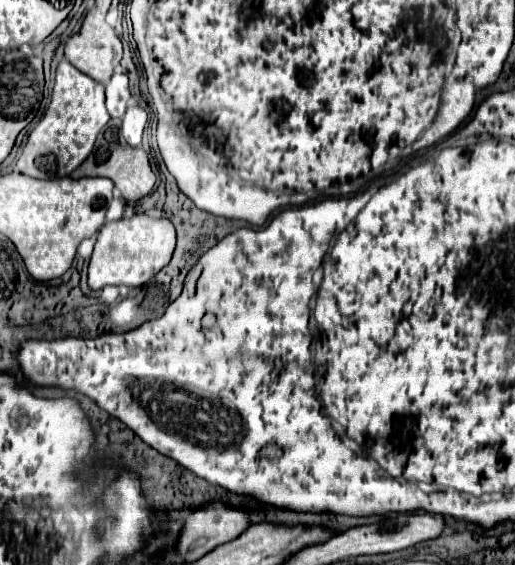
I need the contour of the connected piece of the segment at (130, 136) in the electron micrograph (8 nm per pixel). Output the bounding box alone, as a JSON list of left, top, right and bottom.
[123,107,147,147]

